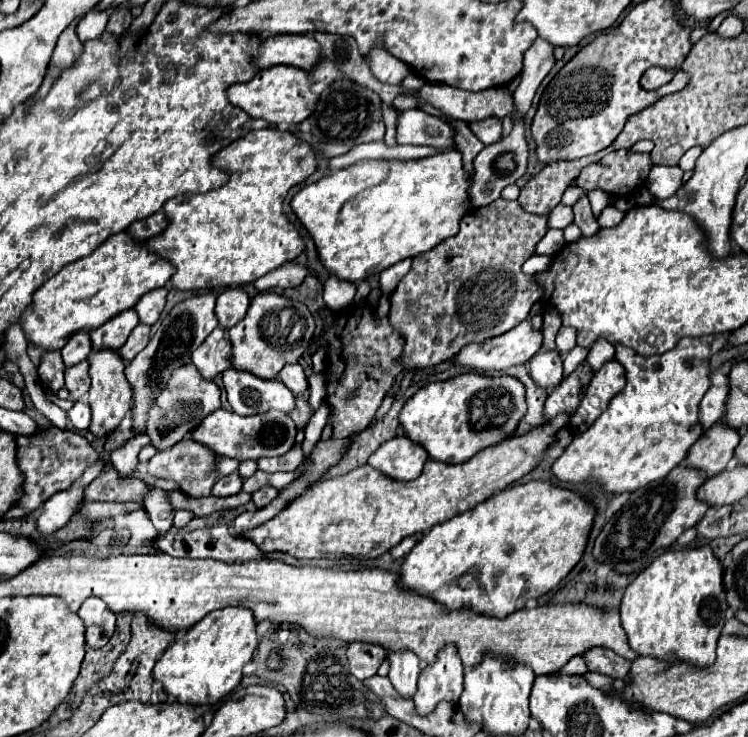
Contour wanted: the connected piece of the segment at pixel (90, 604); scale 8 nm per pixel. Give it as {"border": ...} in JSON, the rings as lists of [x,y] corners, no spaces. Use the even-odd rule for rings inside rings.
{"border":[[[89,597],[79,613],[77,613],[87,627],[85,639],[87,639],[87,647],[103,647],[107,645],[109,637],[115,631],[115,613],[111,613],[111,609],[107,607],[107,603],[99,597]]]}

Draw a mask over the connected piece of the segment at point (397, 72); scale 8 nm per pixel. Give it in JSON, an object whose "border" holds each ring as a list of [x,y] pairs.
{"border":[[[379,47],[371,49],[371,53],[367,55],[367,63],[379,81],[391,83],[391,85],[401,83],[411,73],[407,65],[403,65],[403,61],[399,61],[397,57],[391,57],[385,49],[379,49]]]}

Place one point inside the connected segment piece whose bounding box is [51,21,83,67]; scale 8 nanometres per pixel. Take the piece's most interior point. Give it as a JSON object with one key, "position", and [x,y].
{"position":[68,46]}

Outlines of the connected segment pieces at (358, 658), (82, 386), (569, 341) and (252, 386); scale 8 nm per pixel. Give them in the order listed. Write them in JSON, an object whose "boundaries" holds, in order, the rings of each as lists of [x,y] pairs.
{"boundaries":[[[[353,642],[347,651],[351,673],[365,681],[367,677],[373,677],[377,673],[381,663],[386,658],[386,650],[380,645],[373,643]]],[[[81,361],[81,363],[65,369],[65,387],[69,389],[69,393],[75,401],[83,399],[89,391],[89,373],[87,373],[87,369],[89,369],[87,361]]],[[[561,327],[557,333],[557,351],[561,355],[567,355],[577,345],[577,331],[571,327]]],[[[229,367],[223,371],[223,383],[227,401],[239,415],[265,413],[267,409],[291,413],[295,409],[295,397],[281,379],[261,379],[249,371]]]]}

